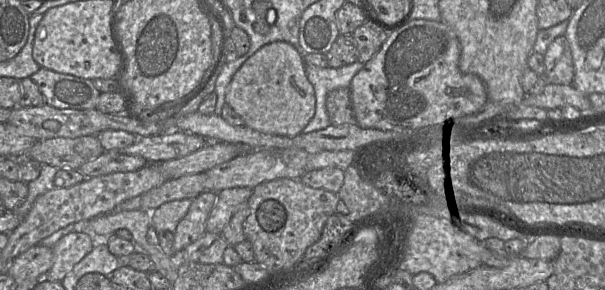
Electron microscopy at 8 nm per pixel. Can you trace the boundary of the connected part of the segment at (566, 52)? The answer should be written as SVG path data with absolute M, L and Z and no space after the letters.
M565 36L555 38L544 54L545 73L548 83L573 85L574 64L570 44Z

